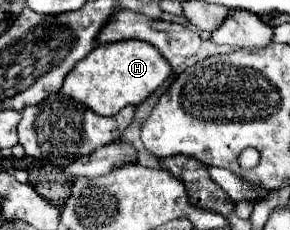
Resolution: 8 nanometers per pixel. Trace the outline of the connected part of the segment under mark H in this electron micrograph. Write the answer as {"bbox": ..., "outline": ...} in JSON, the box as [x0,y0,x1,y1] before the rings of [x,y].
{"bbox":[62,41,172,115],"outline":[[[144,41],[108,43],[108,47],[94,47],[76,67],[66,75],[62,93],[84,103],[98,115],[116,115],[126,105],[140,105],[148,99],[168,77],[172,67],[166,57]]]}

